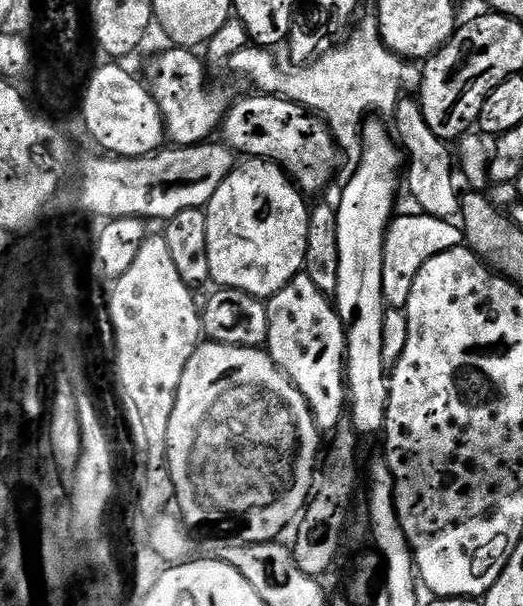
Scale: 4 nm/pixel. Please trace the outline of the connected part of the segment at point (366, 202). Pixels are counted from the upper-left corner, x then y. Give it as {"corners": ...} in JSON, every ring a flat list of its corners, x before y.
{"corners":[[369,119,366,120,361,131,361,162,359,167,352,170,349,182,345,185,345,190,341,193,341,202,336,202,337,210,337,230,339,231,339,283,337,284,337,296,335,298,335,308,337,314,341,316,341,322,345,328,345,378,347,380,347,413,351,418,354,428,358,434,377,433,380,434,385,428,385,412,387,411,387,399,389,398,389,377,387,376,387,358,383,355,383,323,387,306,385,296,383,295,383,247,385,246,385,237,389,234,389,226,395,216,393,208,397,205,397,188,403,185,403,153,395,140,394,134,384,125,384,120]]}

